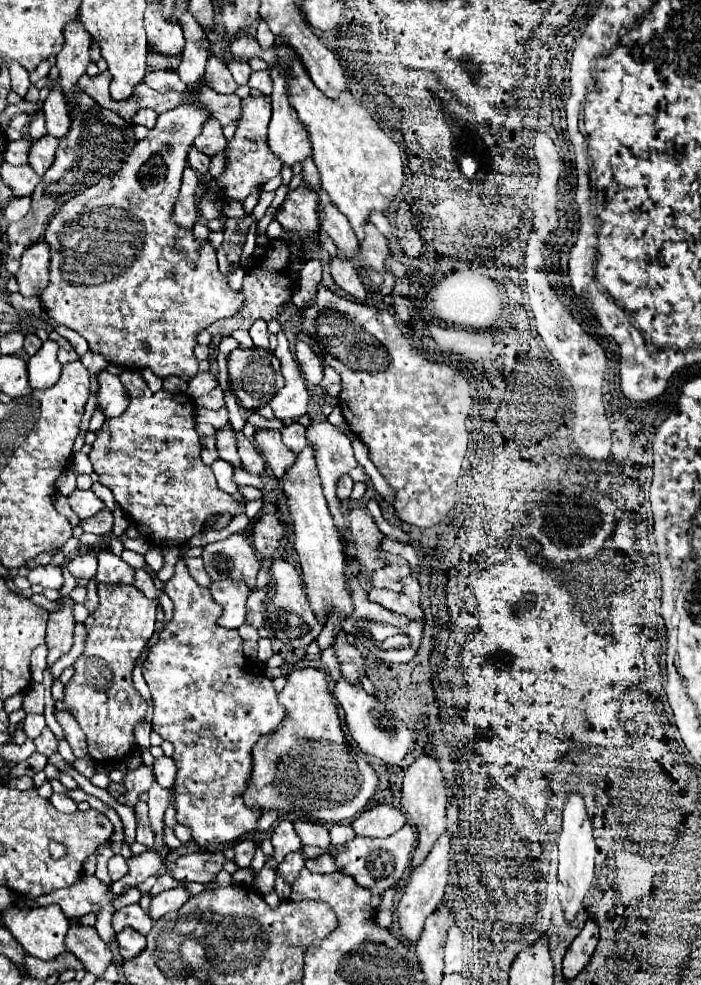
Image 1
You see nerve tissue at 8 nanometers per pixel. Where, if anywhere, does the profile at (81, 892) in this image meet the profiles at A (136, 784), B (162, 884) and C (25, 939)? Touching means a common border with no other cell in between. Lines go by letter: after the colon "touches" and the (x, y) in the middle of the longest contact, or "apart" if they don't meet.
A: apart
B: apart
C: touches (59, 909)

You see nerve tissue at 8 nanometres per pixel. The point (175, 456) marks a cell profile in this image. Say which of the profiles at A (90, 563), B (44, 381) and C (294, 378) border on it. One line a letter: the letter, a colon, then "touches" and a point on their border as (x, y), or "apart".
A: apart
B: apart
C: apart

